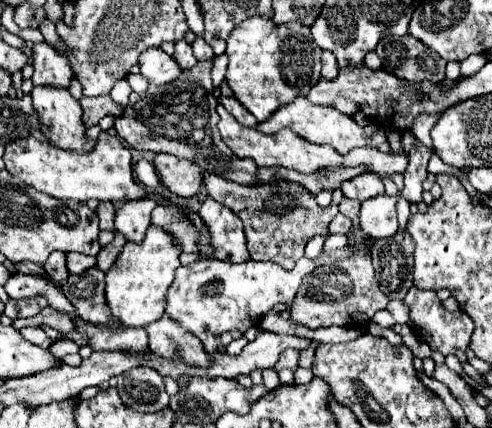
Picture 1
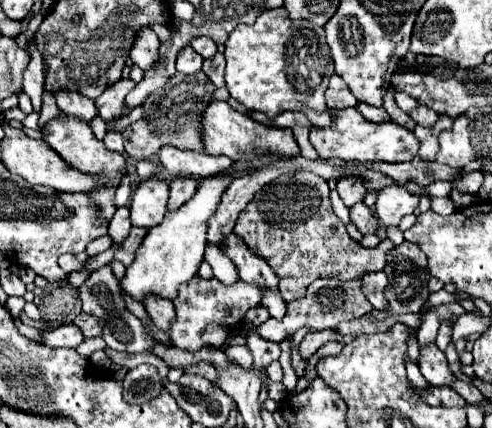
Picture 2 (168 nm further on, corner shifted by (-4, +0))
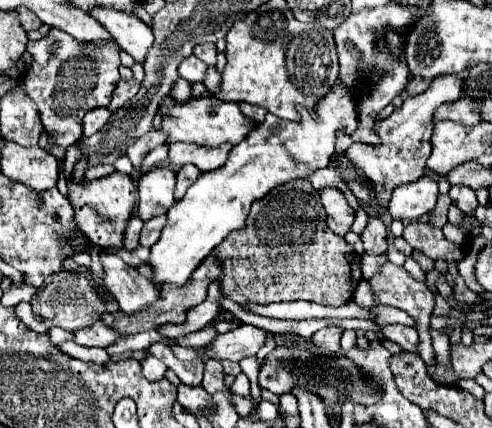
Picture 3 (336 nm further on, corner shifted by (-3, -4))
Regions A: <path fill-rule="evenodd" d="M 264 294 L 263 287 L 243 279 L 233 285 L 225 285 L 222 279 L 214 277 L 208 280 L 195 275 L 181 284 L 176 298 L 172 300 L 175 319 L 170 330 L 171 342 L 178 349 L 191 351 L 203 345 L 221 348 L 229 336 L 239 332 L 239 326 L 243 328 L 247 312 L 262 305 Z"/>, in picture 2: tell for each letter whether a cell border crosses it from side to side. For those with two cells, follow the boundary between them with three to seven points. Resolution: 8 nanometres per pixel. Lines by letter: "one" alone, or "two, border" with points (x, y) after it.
A: one

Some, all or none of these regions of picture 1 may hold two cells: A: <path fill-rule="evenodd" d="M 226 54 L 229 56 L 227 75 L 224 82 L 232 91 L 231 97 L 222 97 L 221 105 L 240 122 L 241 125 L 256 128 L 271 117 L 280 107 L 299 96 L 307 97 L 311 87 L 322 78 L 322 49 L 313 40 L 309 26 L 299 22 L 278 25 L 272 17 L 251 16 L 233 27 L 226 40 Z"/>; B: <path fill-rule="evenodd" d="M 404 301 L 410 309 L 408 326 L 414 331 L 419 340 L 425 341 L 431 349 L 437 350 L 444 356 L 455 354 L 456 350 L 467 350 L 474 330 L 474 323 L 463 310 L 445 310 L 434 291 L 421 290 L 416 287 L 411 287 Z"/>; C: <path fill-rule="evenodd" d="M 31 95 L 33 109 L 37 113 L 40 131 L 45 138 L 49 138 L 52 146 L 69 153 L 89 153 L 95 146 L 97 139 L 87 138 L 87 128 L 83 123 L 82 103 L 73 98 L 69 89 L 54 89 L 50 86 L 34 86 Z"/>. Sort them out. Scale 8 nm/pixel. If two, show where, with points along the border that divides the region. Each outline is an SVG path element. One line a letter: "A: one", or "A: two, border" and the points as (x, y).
A: two, border (232, 94), (245, 108), (258, 122)
B: one
C: one

